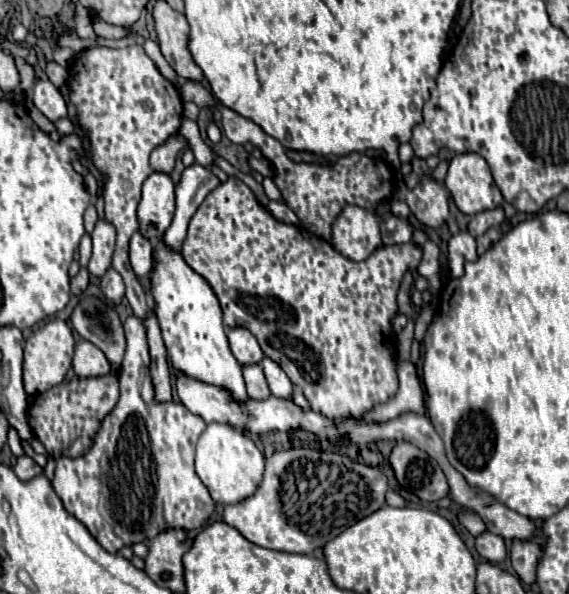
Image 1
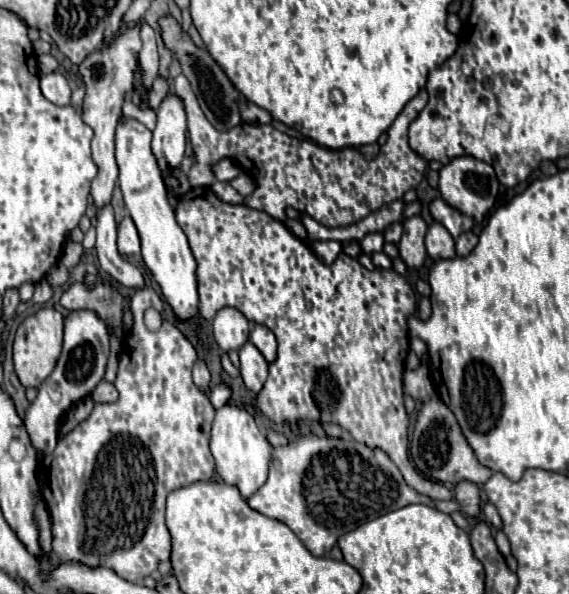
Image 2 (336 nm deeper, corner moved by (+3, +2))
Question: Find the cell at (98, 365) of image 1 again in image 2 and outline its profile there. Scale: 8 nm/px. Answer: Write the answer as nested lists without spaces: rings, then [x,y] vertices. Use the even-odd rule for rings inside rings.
[[[69,312],[65,318],[65,338],[63,338],[63,352],[57,360],[55,370],[51,376],[39,386],[37,398],[29,404],[25,412],[25,428],[29,432],[31,444],[39,458],[51,454],[55,450],[55,438],[59,434],[59,418],[81,398],[89,396],[93,388],[101,382],[105,374],[109,358],[109,334],[105,324],[93,316],[93,312]]]

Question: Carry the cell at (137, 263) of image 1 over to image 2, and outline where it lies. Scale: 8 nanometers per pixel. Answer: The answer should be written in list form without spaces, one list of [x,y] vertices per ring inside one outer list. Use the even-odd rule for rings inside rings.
[[[125,216],[123,222],[117,226],[119,230],[119,238],[117,238],[117,246],[119,246],[119,252],[121,256],[135,256],[141,252],[141,246],[139,246],[139,234],[137,234],[137,228],[131,220],[131,216]]]

